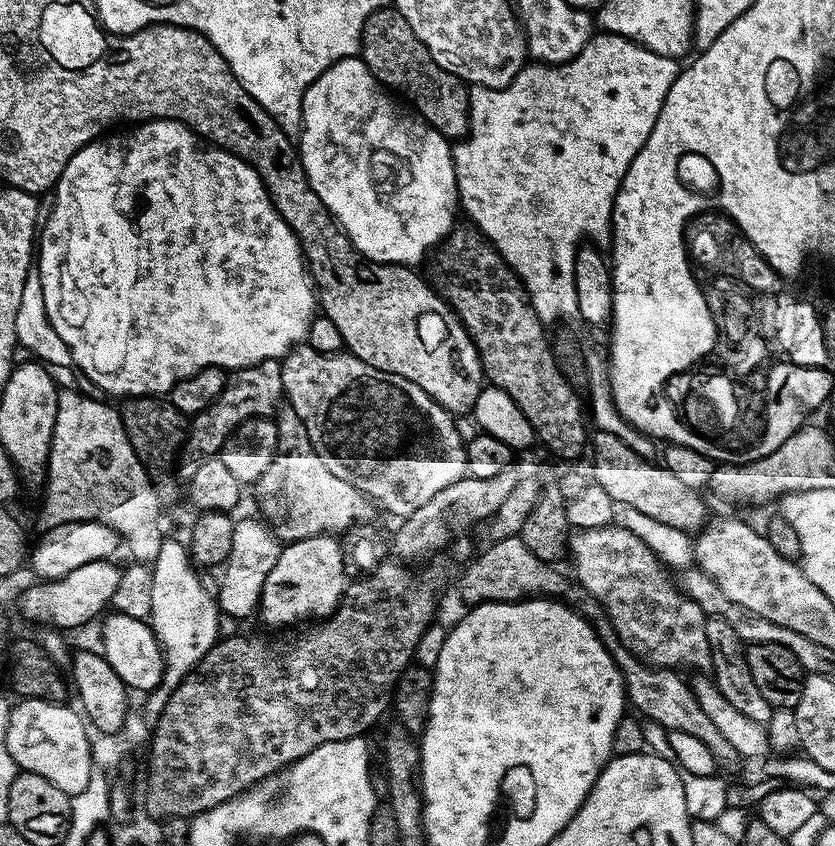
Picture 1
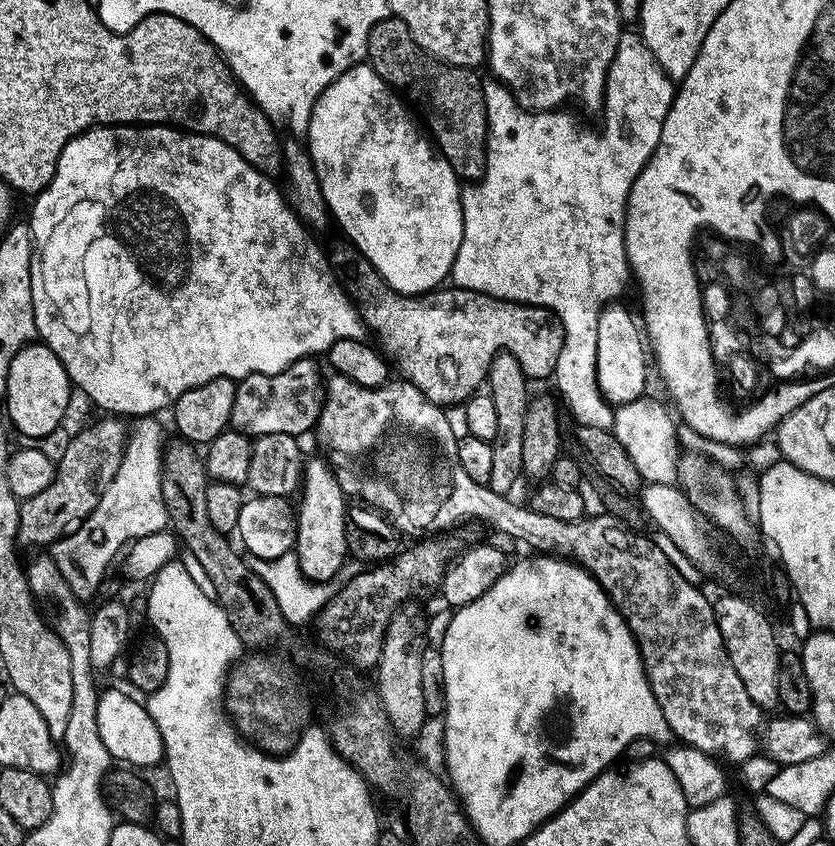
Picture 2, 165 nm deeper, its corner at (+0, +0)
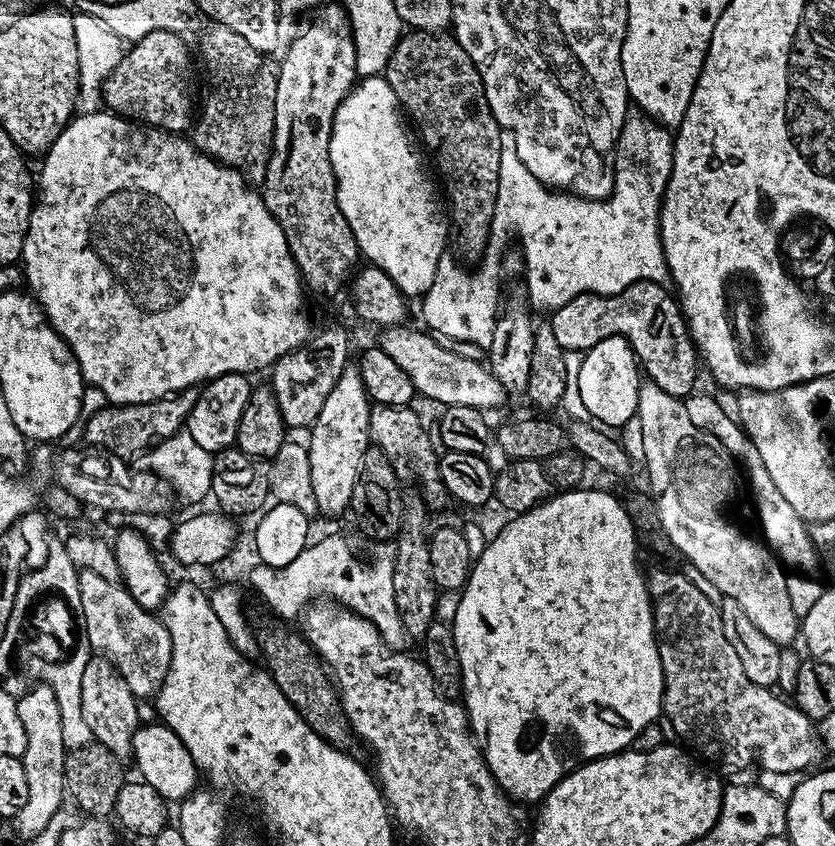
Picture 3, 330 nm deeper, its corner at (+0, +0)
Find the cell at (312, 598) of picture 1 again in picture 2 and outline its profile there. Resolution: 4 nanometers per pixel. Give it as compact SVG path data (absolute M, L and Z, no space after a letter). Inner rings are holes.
M309 459L305 463L302 473L302 493L300 504L298 500L298 515L296 518L296 557L300 562L300 568L304 575L310 580L317 582L332 582L332 579L340 572L340 567L344 564L344 556L349 555L348 543L346 542L346 497L342 486L338 482L336 475L332 473L332 465L327 459L320 460Z

